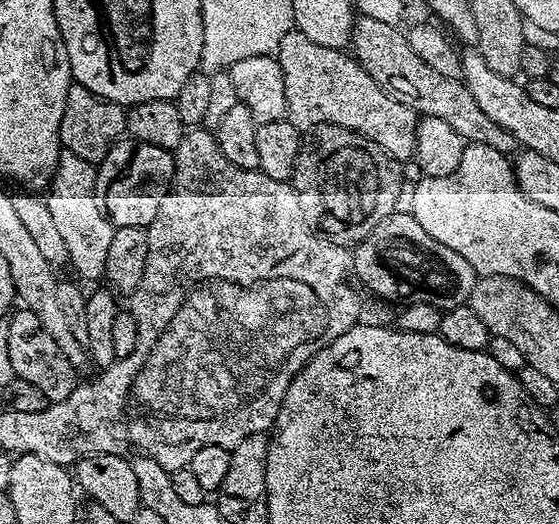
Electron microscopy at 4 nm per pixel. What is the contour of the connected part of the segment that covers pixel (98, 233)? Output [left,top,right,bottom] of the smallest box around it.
[46,150,114,279]

